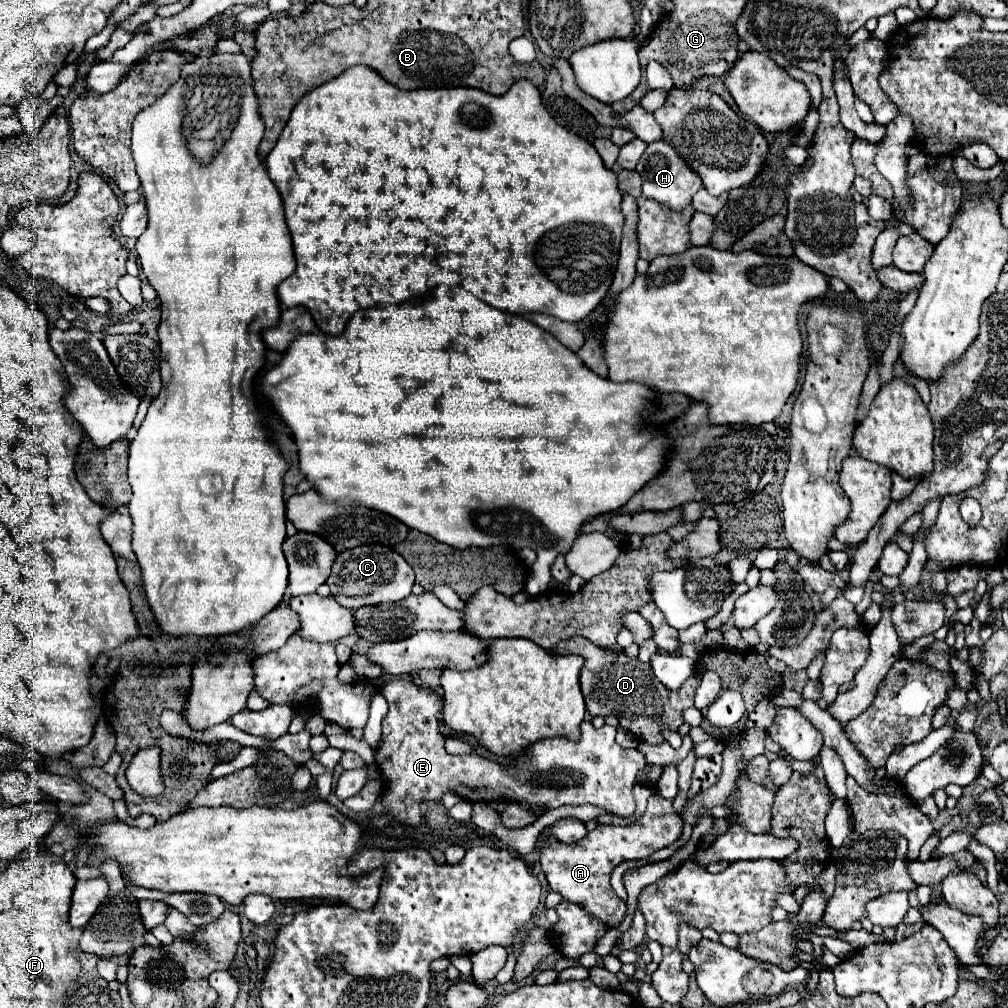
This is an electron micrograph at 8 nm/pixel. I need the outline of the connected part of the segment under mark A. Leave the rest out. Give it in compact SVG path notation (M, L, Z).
M652 794L648 800L646 812L628 826L598 826L596 830L588 832L580 842L574 844L560 844L552 842L550 846L542 848L540 864L546 874L546 880L554 892L560 892L564 900L576 902L586 908L592 916L600 918L604 924L614 926L624 920L626 904L614 894L610 886L612 870L624 862L634 858L648 858L652 852L670 846L682 834L682 818L672 808L672 800L662 798L660 794Z

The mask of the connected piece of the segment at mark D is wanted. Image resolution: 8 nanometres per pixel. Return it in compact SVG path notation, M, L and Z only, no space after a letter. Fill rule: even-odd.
M570 638L560 642L552 654L580 654L584 656L584 666L580 670L580 688L584 694L586 710L592 716L616 716L620 726L648 744L662 744L660 724L678 730L684 722L682 712L692 706L694 692L700 684L700 674L692 674L680 690L668 690L652 676L650 664L640 662L638 658L628 658L624 652L612 652L594 646L586 638Z

